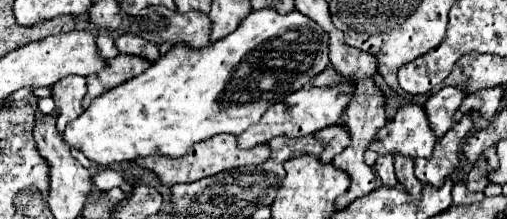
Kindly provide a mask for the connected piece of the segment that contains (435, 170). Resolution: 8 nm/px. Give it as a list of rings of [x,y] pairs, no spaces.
[[[465,114],[441,140],[433,150],[431,158],[415,158],[415,176],[433,186],[441,186],[445,178],[457,168],[459,164],[459,150],[467,134],[471,132],[471,114]]]

